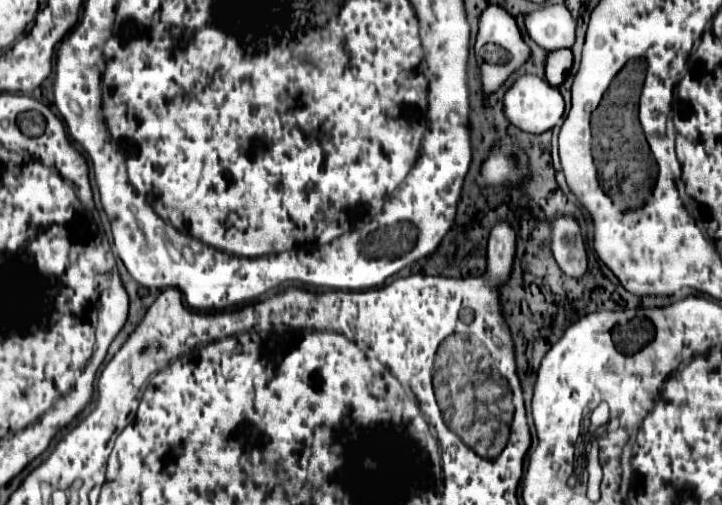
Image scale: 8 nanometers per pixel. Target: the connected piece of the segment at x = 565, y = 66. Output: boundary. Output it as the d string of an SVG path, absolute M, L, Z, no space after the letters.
M558 49L558 51L548 53L548 57L546 57L546 81L552 83L554 87L558 87L566 79L570 67L572 67L572 51L570 49Z

